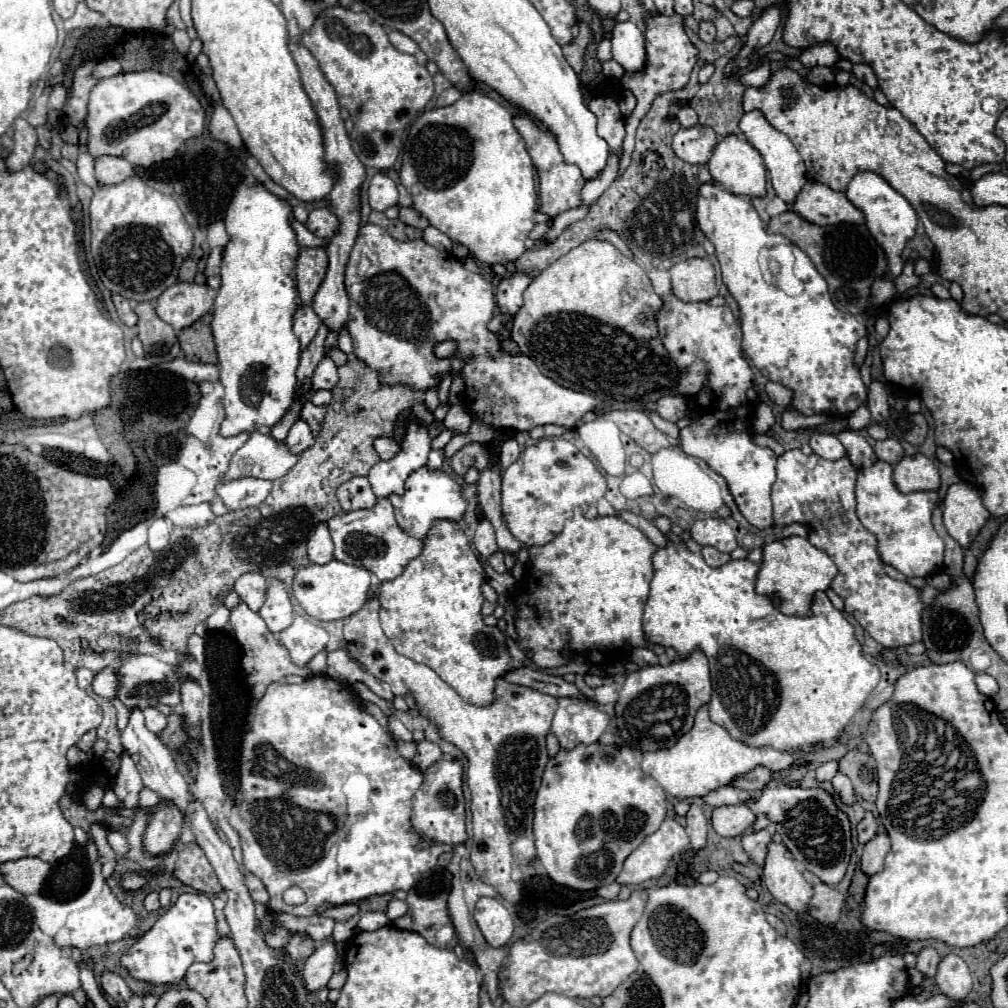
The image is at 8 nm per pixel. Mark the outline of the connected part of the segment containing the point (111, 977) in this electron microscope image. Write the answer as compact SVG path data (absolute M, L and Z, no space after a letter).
M104 972L98 976L100 980L100 986L104 992L108 992L116 1002L128 1002L132 992L128 988L128 984L122 980L120 974L114 974L114 972Z

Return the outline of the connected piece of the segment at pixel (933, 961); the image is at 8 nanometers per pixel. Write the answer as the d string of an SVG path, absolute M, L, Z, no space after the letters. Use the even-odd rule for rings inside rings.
M924 948L918 954L918 962L916 962L916 970L920 970L926 978L934 978L936 974L936 966L940 962L940 956L934 948Z

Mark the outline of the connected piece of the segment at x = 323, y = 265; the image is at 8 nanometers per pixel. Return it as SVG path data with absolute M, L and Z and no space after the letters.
M302 248L296 260L296 282L300 300L304 306L312 304L312 298L322 284L328 270L328 256L324 248Z

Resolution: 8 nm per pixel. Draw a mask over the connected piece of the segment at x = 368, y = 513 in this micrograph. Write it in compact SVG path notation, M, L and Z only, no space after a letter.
M380 498L374 508L344 512L328 520L328 528L334 542L334 558L346 564L362 566L374 572L380 580L392 580L400 576L406 564L416 558L422 550L422 540L408 536L394 518L394 508L390 500Z

